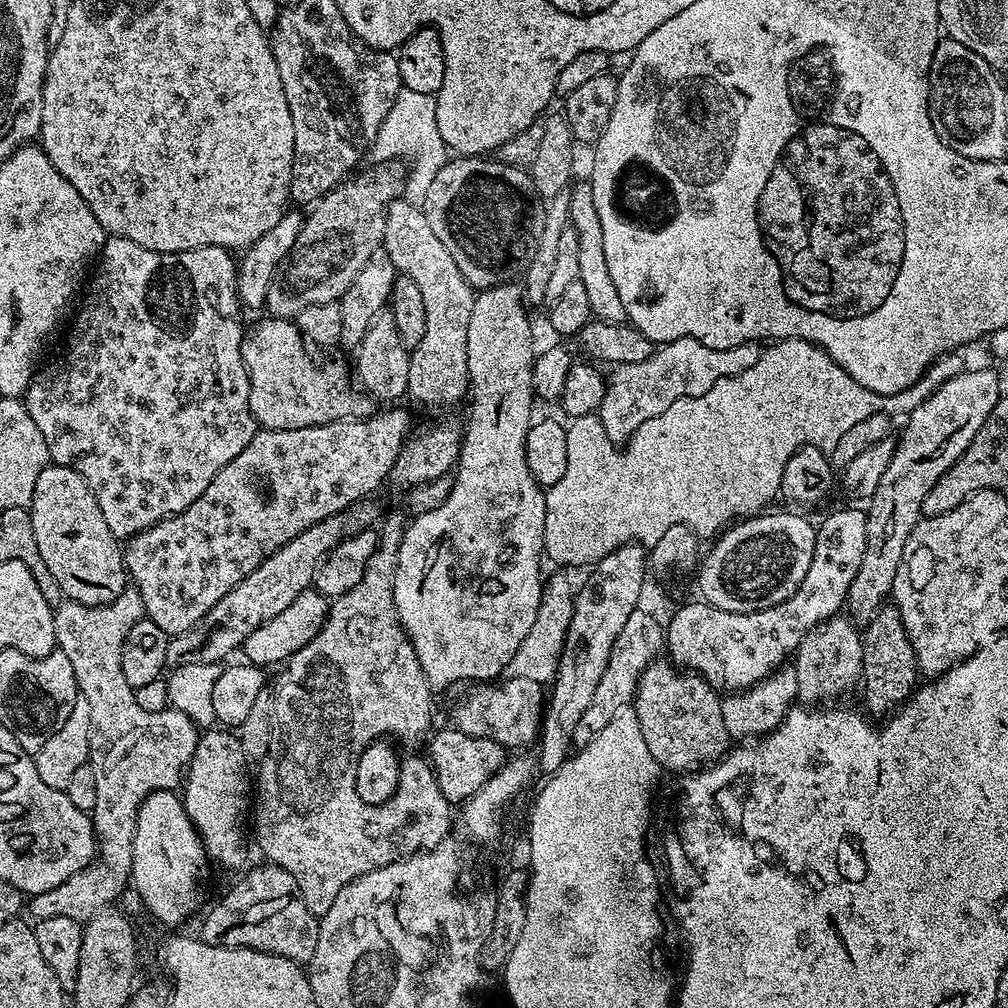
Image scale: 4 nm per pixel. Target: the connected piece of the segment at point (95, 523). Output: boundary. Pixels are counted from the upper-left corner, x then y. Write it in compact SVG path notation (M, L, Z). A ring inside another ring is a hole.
M49 463L42 474L38 474L30 511L34 522L34 539L38 541L38 554L42 554L42 562L46 562L50 574L54 574L58 586L71 603L102 606L114 602L114 598L124 592L130 582L128 569L124 566L124 549L121 541L110 534L110 526L106 526L102 509L98 507L98 502L90 486L86 486L82 474L61 464Z

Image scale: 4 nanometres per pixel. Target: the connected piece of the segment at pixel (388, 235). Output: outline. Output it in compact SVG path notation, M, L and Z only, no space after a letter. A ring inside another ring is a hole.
M407 198L396 200L388 208L382 250L399 275L414 278L426 306L426 331L422 334L422 342L411 349L408 358L410 378L407 395L428 408L448 408L463 396L465 399L470 392L466 330L470 330L476 292L470 282L462 278L462 270L458 270L458 262L454 262L450 250L446 250L434 235L434 230L430 230L423 207L411 204Z

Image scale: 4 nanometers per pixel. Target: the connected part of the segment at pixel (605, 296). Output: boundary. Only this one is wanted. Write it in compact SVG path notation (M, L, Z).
M573 183L569 193L570 227L578 234L578 280L586 289L590 310L593 317L611 324L623 324L628 319L626 306L622 306L622 298L618 294L618 286L614 286L614 278L610 278L610 266L606 266L606 250L602 224L598 222L598 210L594 210L594 190L591 183Z

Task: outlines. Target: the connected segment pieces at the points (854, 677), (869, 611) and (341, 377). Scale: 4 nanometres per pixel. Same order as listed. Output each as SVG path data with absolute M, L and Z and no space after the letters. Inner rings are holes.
M837 614L820 624L798 646L794 657L798 697L805 705L824 706L836 702L862 680L861 629L847 615Z
M976 368L966 370L950 382L938 386L918 410L914 410L907 416L904 433L896 440L894 458L890 458L890 467L886 469L886 474L882 474L878 482L878 490L866 501L866 554L862 554L862 566L858 566L858 575L854 577L854 582L850 582L848 591L848 603L846 612L857 625L863 626L868 620L874 618L874 614L885 603L886 598L891 597L892 587L894 586L894 574L898 574L898 562L902 562L902 550L906 550L906 538L910 538L910 530L922 518L922 502L930 490L962 458L962 454L974 442L974 434L982 430L986 418L990 418L990 410L1002 395L1000 380L988 368Z
M263 319L249 327L242 338L242 362L250 378L248 409L257 425L261 429L298 430L349 419L361 396L354 387L349 365L347 368L340 360L315 364L308 353L309 345L291 319Z

